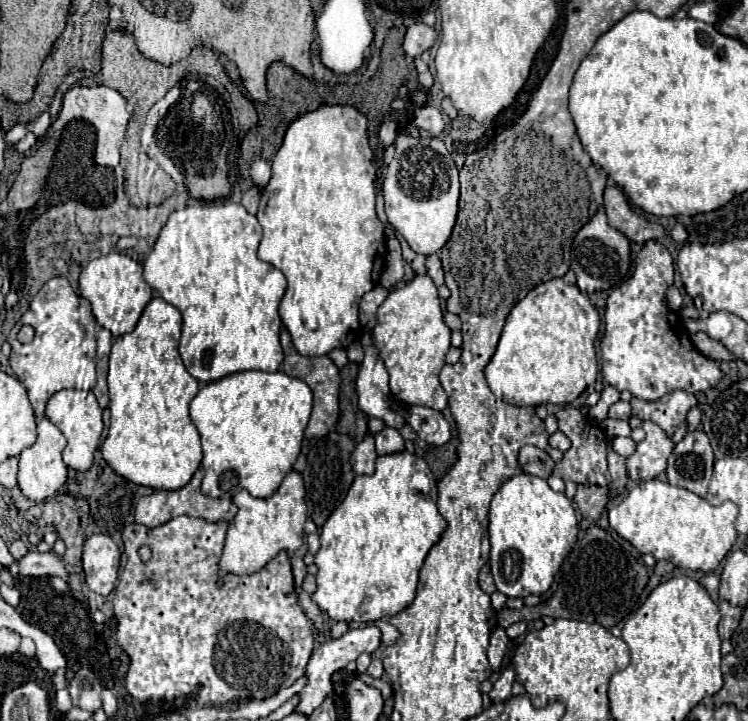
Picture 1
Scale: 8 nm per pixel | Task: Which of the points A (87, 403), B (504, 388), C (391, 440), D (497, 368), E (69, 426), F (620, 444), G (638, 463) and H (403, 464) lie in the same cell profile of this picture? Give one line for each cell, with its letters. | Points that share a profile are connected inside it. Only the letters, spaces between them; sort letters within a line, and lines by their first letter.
A E
B D
C
F
G
H

